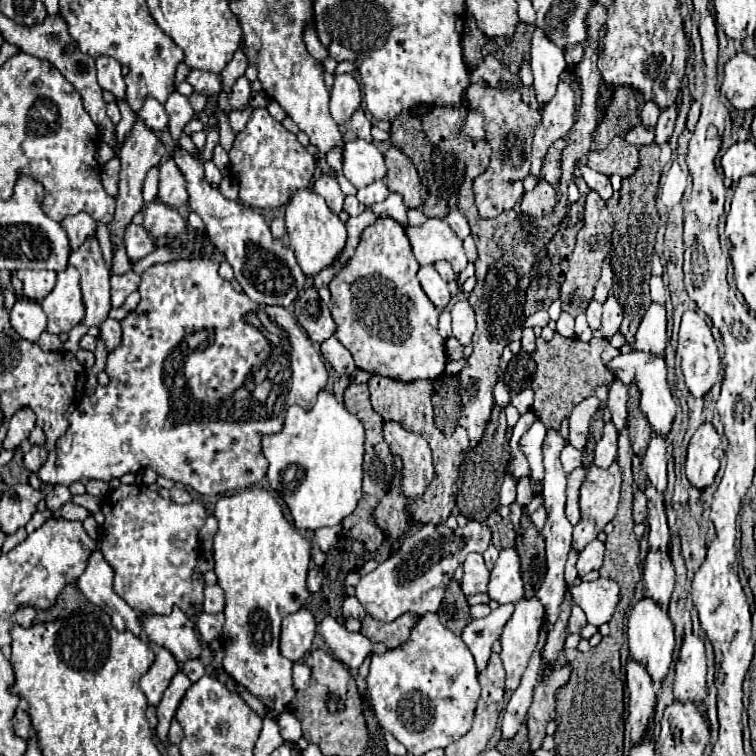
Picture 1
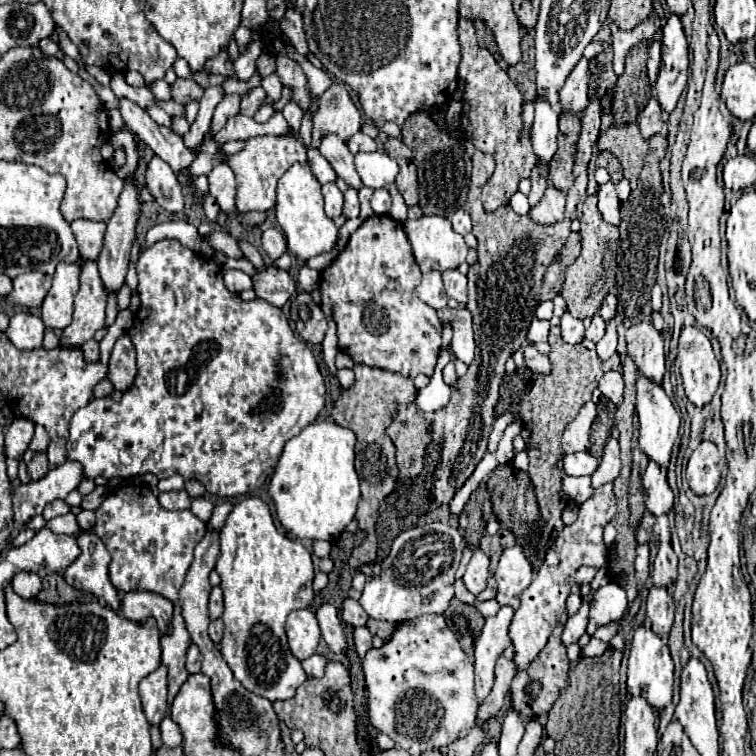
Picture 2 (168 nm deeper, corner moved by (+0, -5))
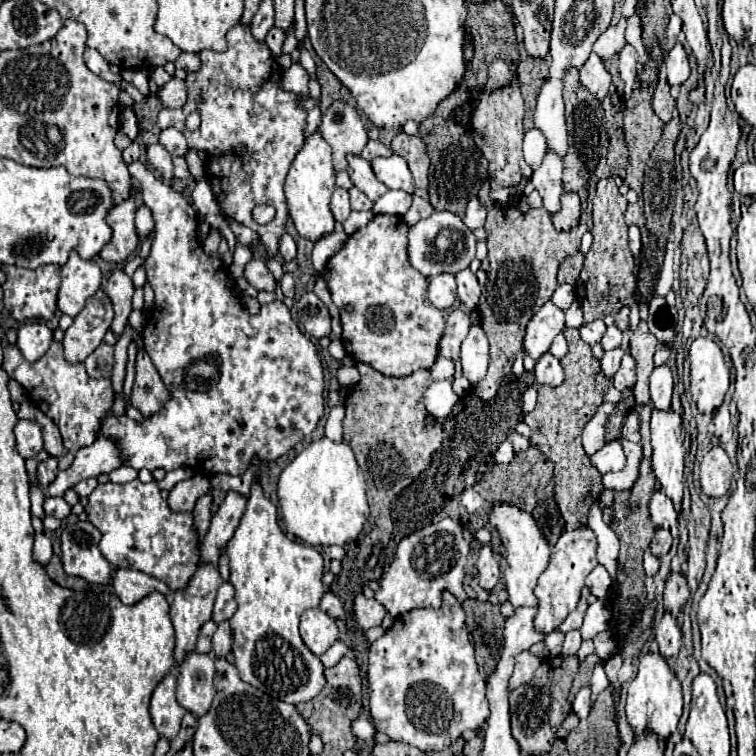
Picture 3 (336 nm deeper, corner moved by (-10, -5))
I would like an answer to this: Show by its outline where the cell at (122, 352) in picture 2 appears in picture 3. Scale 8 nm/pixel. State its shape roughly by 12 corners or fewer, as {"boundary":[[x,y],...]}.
{"boundary":[[136,356],[132,406],[152,416],[170,392],[150,356]]}

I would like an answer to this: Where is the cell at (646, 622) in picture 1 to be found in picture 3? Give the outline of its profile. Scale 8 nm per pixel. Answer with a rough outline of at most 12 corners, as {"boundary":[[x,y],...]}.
{"boundary":[[648,652],[628,686],[626,720],[664,742],[682,716],[682,686]]}

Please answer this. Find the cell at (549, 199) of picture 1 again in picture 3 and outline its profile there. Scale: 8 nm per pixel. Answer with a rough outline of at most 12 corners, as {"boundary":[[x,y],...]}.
{"boundary":[[562,194],[562,210],[552,216],[556,230],[570,230],[580,220],[580,196]]}

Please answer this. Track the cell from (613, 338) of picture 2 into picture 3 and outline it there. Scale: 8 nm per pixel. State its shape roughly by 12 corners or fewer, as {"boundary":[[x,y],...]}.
{"boundary":[[624,346],[604,354],[600,360],[606,378],[618,372]]}

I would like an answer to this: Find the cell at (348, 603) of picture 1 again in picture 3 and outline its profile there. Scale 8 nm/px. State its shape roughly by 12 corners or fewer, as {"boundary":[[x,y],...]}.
{"boundary":[[364,594],[354,598],[356,622],[362,630],[380,626],[386,610]]}

